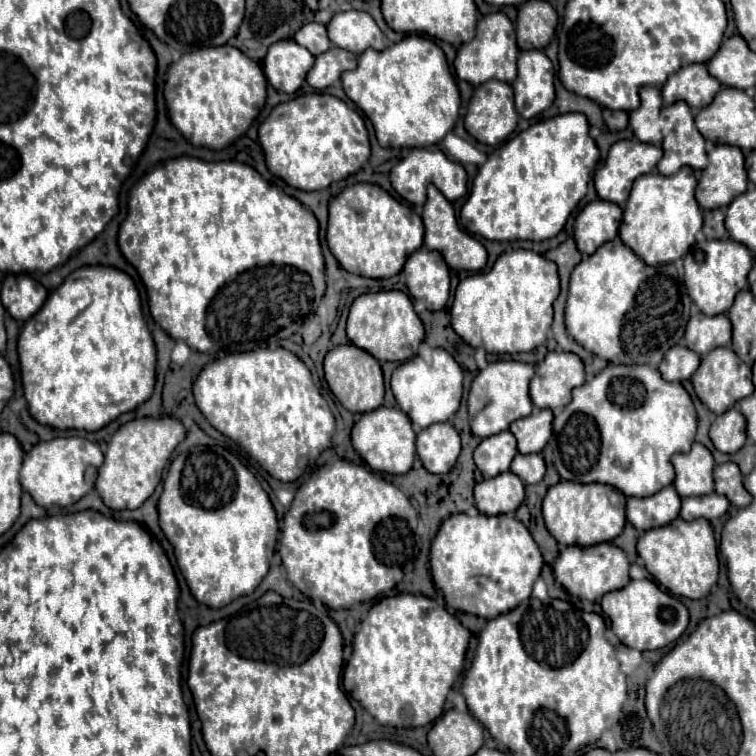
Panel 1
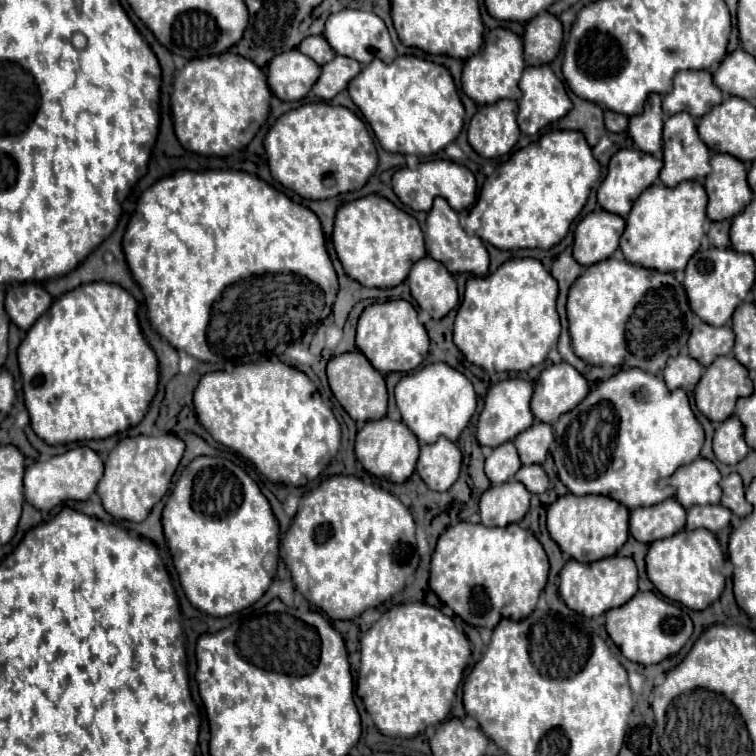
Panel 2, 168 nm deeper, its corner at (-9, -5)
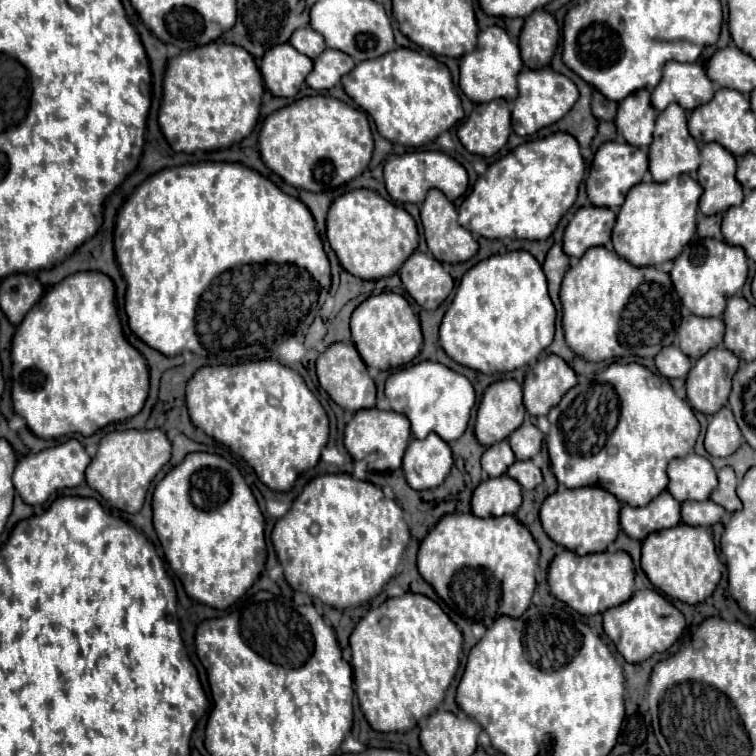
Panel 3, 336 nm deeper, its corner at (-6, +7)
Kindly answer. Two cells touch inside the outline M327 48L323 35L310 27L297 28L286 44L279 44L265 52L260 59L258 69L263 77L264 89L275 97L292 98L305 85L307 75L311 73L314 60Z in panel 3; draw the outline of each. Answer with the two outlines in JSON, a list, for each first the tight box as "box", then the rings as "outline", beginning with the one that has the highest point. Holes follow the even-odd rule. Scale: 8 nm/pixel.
[{"box":[288,27,327,61],"outline":[[[310,27],[295,29],[288,44],[313,61],[327,48],[323,35],[319,35],[319,32],[315,32],[315,29]]]},{"box":[258,44,314,98],"outline":[[[279,44],[265,52],[258,69],[264,89],[275,97],[292,98],[305,85],[314,61],[291,44]]]}]

